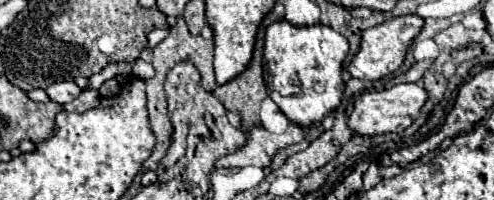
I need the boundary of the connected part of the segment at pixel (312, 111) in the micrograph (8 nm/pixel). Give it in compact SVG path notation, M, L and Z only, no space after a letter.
M277 21L267 29L263 49L271 73L267 91L289 121L299 127L311 127L339 107L343 95L341 71L347 51L347 39L325 25L295 27L287 21Z

